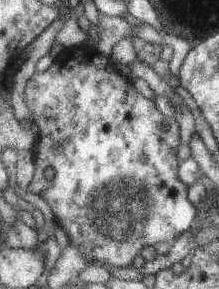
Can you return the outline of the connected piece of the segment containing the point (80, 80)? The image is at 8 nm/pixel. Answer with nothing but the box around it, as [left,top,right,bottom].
[24,44,197,268]

